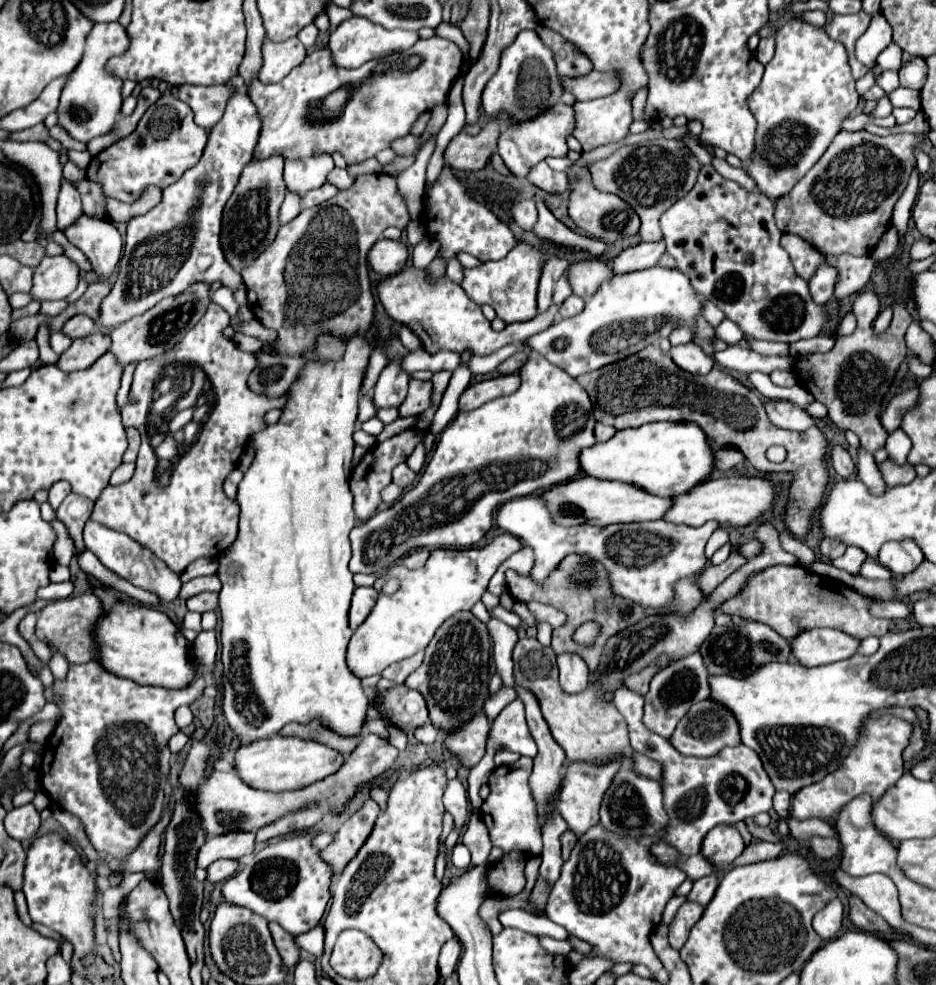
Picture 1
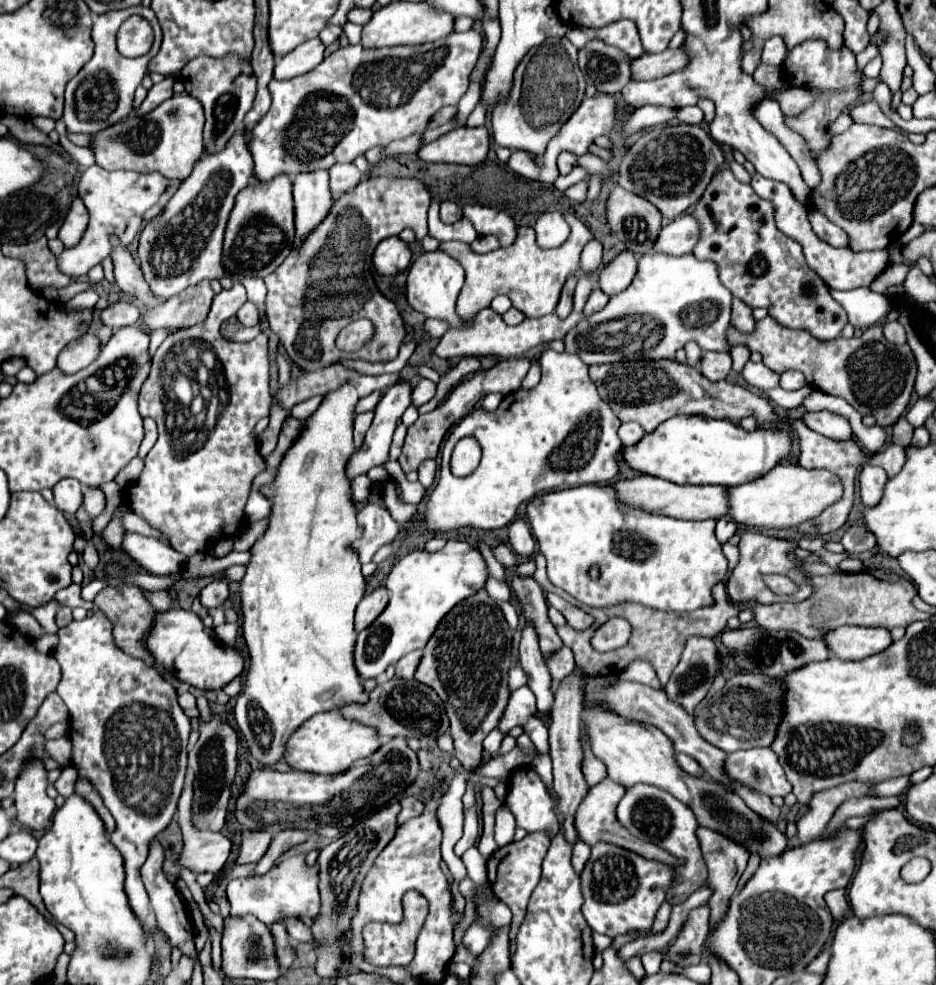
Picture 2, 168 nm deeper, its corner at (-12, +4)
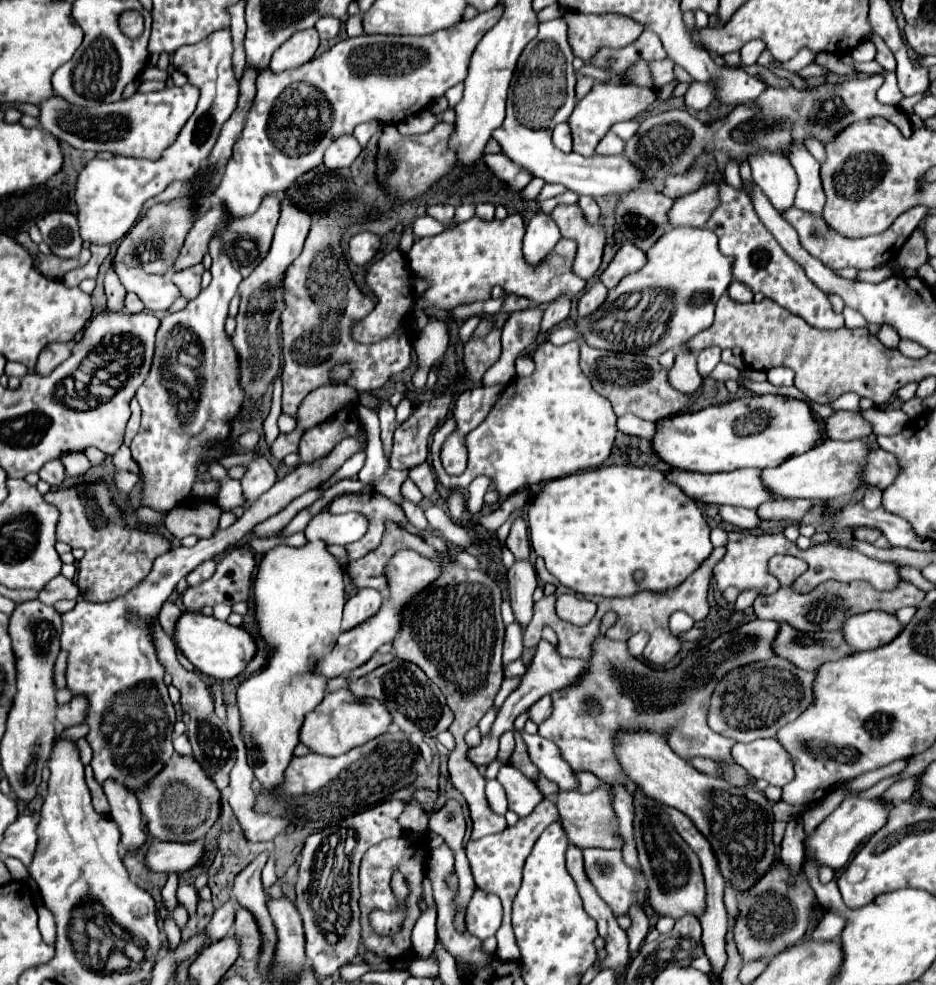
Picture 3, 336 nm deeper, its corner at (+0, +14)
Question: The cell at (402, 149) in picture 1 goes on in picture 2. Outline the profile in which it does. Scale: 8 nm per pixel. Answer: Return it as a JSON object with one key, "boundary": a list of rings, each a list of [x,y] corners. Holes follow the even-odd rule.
{"boundary":[[[456,127],[454,131],[438,137],[418,151],[418,159],[426,163],[454,163],[478,165],[488,155],[488,129],[486,127]]]}

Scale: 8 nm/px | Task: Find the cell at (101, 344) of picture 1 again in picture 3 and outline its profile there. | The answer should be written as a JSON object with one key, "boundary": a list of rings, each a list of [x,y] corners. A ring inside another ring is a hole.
{"boundary":[[[52,343],[46,345],[38,357],[38,365],[36,365],[36,373],[40,375],[48,375],[52,373],[60,363],[64,363],[64,359],[68,359],[72,353],[70,343]]]}

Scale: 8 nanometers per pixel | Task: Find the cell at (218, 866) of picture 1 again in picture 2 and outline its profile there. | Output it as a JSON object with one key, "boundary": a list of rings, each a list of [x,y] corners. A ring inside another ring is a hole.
{"boundary":[[[248,831],[242,837],[242,847],[240,847],[240,855],[236,859],[238,865],[244,863],[258,863],[264,853],[268,851],[268,843],[272,843],[272,835],[264,833],[264,831]]]}

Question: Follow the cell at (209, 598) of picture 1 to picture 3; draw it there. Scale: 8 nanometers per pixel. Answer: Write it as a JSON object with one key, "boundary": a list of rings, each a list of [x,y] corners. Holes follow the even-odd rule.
{"boundary":[[[204,561],[202,565],[198,565],[198,567],[196,567],[188,577],[186,577],[188,585],[190,585],[190,587],[194,587],[194,585],[198,585],[198,583],[206,581],[208,577],[212,577],[214,569],[216,569],[216,563],[214,563],[214,561]]]}

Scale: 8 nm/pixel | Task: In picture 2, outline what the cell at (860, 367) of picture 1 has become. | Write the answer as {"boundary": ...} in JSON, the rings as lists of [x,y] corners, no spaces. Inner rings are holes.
{"boundary":[[[764,317],[756,321],[752,333],[734,331],[734,327],[730,325],[726,339],[730,347],[746,345],[750,351],[758,351],[764,359],[764,365],[778,375],[788,369],[802,371],[810,387],[846,399],[862,415],[876,417],[876,423],[884,429],[900,419],[914,389],[916,361],[910,347],[888,345],[880,325],[866,329],[862,337],[818,341],[804,329],[788,329],[776,323],[772,317]]]}

